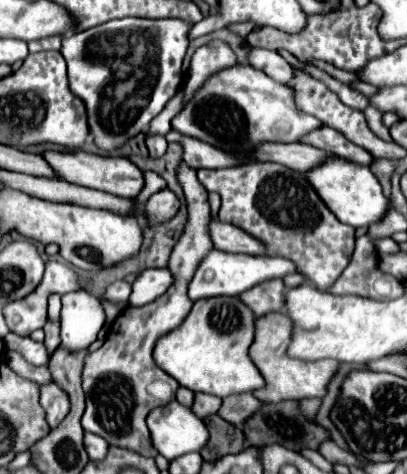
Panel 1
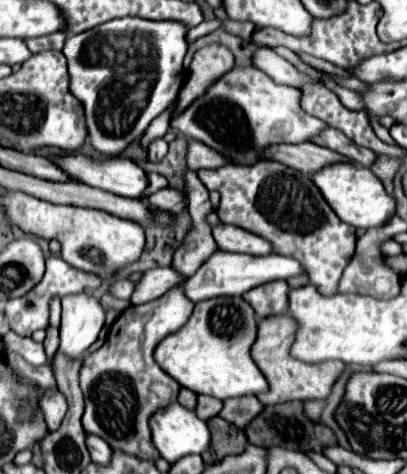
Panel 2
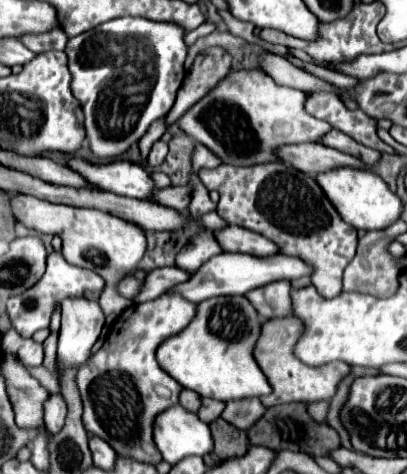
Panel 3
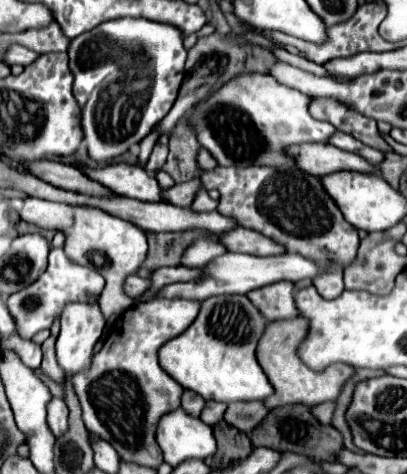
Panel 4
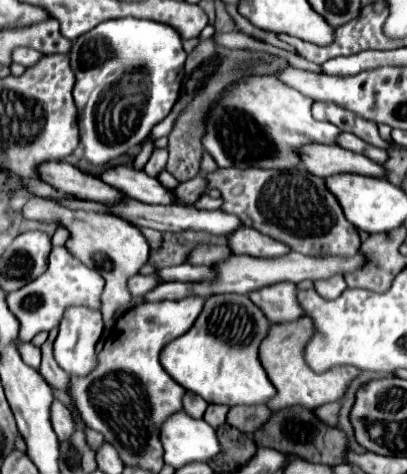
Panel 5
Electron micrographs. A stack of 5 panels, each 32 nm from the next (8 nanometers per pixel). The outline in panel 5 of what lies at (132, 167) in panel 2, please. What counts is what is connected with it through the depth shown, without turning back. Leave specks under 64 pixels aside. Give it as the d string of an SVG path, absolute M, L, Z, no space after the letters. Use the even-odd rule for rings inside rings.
M116 166L100 174L100 178L118 188L120 192L126 192L130 198L140 200L144 204L158 204L158 206L172 206L180 204L176 194L160 184L158 178L144 176L144 172L134 170L130 166Z

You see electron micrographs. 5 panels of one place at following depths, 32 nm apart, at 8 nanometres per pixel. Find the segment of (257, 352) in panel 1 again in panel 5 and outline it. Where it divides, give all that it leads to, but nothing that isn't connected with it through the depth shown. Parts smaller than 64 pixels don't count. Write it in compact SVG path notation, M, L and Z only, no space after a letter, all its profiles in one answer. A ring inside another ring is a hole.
M302 316L296 322L286 324L272 324L268 336L264 338L260 346L260 362L264 364L264 370L268 372L268 378L272 380L278 394L268 402L268 408L272 412L278 412L282 408L290 406L304 406L310 410L316 410L328 402L336 402L344 398L350 382L360 376L362 370L352 366L332 368L324 374L316 374L304 360L304 348L310 342L310 336L314 334L314 322L308 316Z

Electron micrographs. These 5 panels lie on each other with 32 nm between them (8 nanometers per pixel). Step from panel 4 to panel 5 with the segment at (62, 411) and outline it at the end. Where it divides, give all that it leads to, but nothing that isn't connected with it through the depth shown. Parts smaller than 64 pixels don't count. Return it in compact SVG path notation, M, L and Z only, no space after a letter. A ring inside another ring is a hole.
M54 400L54 404L52 404L52 426L54 426L58 440L62 440L62 442L68 440L76 430L72 414L60 400Z

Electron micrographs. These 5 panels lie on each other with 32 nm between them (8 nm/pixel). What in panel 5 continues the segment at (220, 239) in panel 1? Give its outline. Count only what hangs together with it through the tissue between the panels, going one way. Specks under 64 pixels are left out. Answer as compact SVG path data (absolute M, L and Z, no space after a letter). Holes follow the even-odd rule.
M240 228L240 232L228 236L228 244L234 254L246 254L254 258L278 258L290 252L286 244L270 236L264 236L254 228Z

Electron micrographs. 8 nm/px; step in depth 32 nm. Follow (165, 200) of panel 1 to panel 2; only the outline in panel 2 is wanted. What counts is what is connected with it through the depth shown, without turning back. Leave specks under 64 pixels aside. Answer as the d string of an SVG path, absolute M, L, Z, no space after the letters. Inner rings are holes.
M176 188L158 190L148 198L148 204L152 204L152 208L158 210L180 214L186 208L186 190L176 190Z

